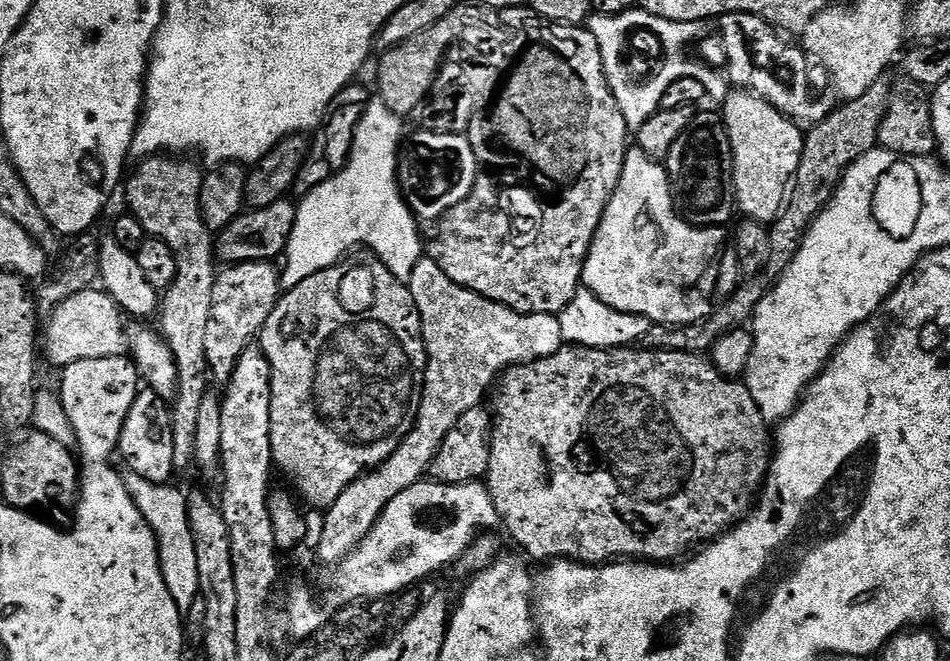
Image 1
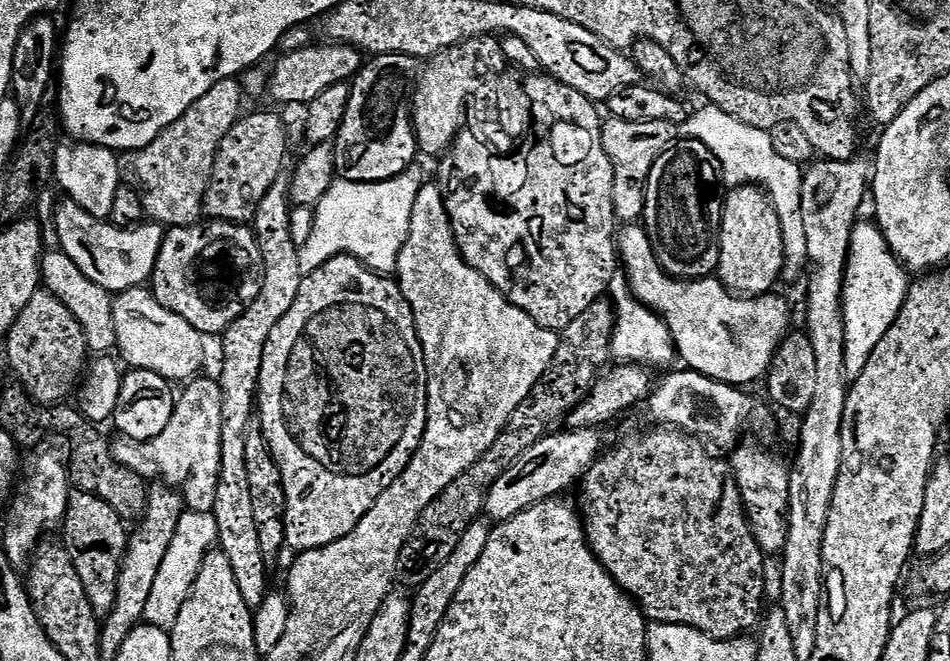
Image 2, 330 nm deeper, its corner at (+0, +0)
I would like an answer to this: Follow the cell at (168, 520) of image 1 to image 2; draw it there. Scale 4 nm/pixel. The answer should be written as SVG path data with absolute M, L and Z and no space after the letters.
M185 510L182 518L178 518L178 530L174 530L174 539L170 542L170 550L166 550L166 558L162 558L162 566L158 569L158 578L154 582L154 590L150 590L150 599L146 602L144 620L155 628L170 630L192 592L198 570L208 552L218 544L218 522L211 512L193 512Z

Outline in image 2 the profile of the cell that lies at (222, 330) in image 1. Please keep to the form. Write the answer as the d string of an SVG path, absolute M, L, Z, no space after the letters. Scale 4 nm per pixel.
M288 174L278 177L274 186L270 186L270 190L266 190L266 198L262 198L262 202L258 202L258 210L250 222L252 233L255 234L258 242L258 250L262 254L264 277L262 278L262 286L258 290L258 298L254 298L254 302L250 302L250 306L244 309L242 315L222 333L224 361L220 364L220 376L218 375L218 383L222 390L222 466L211 513L218 522L219 551L224 552L226 558L230 558L230 570L234 570L234 579L238 582L238 590L242 590L242 598L253 610L260 606L265 596L270 592L270 587L268 587L270 564L264 559L262 546L258 542L258 525L254 523L254 509L250 503L250 481L248 474L246 474L246 430L249 424L253 423L254 409L258 404L262 354L266 350L270 330L274 330L274 326L278 326L278 322L282 322L286 310L290 310L290 306L294 306L294 298L298 298L302 279L300 250L290 236L290 216L294 207L292 199L288 196L291 181L292 177Z

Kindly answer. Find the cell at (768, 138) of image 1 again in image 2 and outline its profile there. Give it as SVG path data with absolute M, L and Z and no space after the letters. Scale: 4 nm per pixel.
M759 186L733 188L724 197L720 227L718 278L728 291L741 296L762 296L773 291L784 271L784 235L772 199Z

